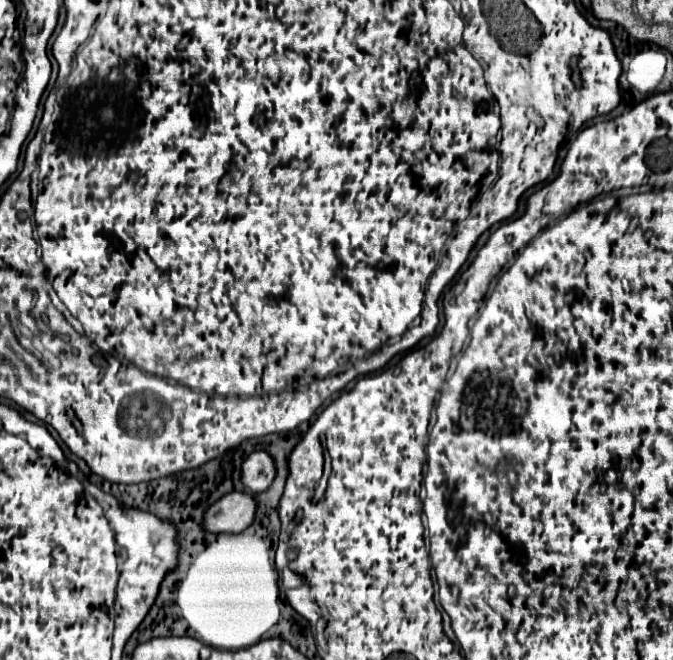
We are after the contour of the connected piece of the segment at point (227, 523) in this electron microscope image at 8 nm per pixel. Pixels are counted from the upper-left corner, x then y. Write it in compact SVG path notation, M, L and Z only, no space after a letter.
M232 491L204 513L204 529L210 533L242 533L254 521L258 501L252 493Z

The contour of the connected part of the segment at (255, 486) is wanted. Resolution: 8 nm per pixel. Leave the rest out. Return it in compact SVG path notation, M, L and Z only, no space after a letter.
M254 451L242 463L242 483L252 493L264 493L276 477L276 465L270 453Z

